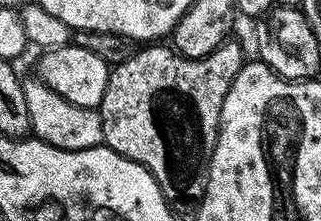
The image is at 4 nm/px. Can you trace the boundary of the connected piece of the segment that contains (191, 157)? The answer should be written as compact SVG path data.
M227 40L203 58L186 58L166 44L150 44L138 48L131 58L126 58L110 71L110 79L104 88L102 103L96 107L102 121L102 141L120 156L143 166L160 184L163 196L171 203L197 203L204 196L210 171L212 152L218 139L218 125L222 115L224 96L232 88L232 80L244 64L242 50Z

